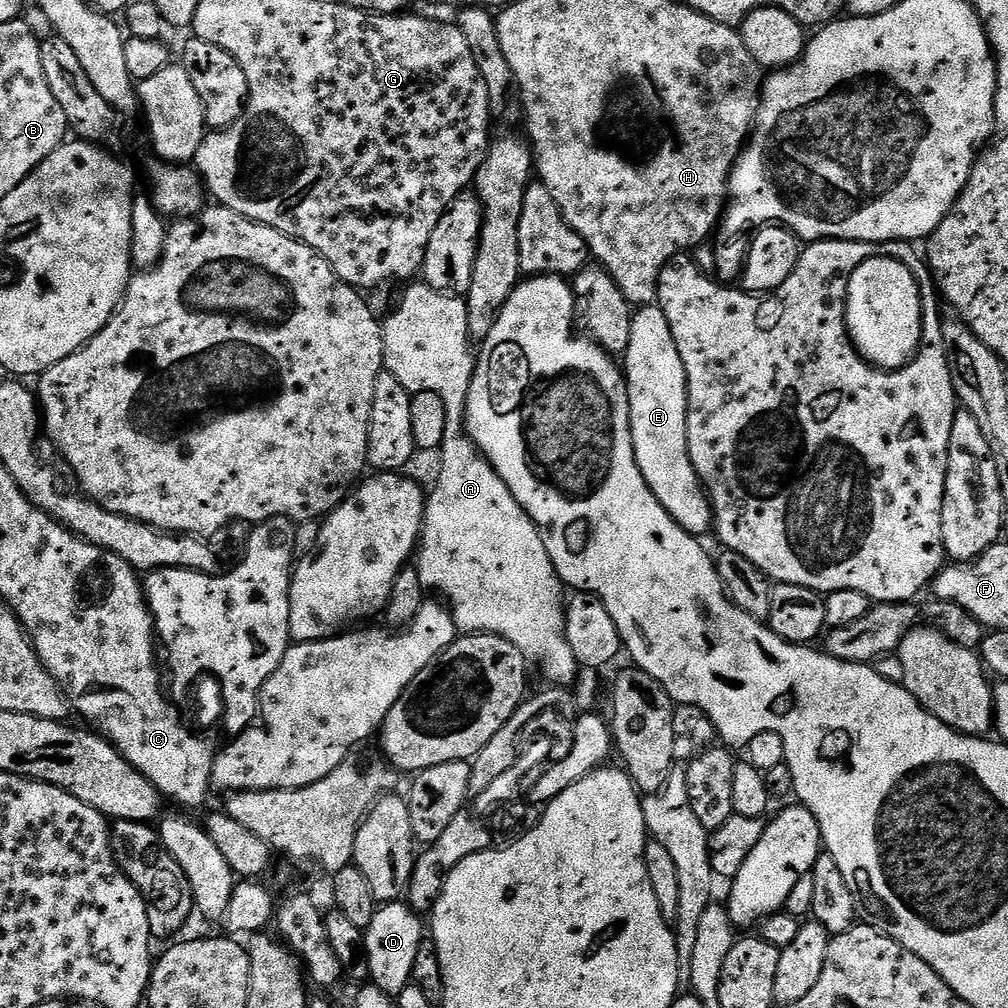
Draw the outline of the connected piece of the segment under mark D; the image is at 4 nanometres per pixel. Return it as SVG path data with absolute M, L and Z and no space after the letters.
M404 902L380 904L374 914L374 922L364 929L364 953L368 959L366 971L369 972L371 983L377 984L382 991L389 994L399 994L405 987L412 984L414 958L418 958L418 946L426 939L426 924L419 915L413 912Z

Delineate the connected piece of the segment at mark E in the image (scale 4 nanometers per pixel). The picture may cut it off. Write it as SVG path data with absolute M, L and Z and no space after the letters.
M640 306L635 309L630 330L628 351L623 353L622 368L628 382L630 398L630 422L634 438L636 461L650 486L650 490L662 502L662 506L688 532L697 538L711 533L714 528L712 502L708 498L704 485L700 483L698 474L690 460L688 449L688 375L682 366L682 358L678 354L678 346L674 346L674 334L670 334L670 322L666 322L666 314L658 306Z

